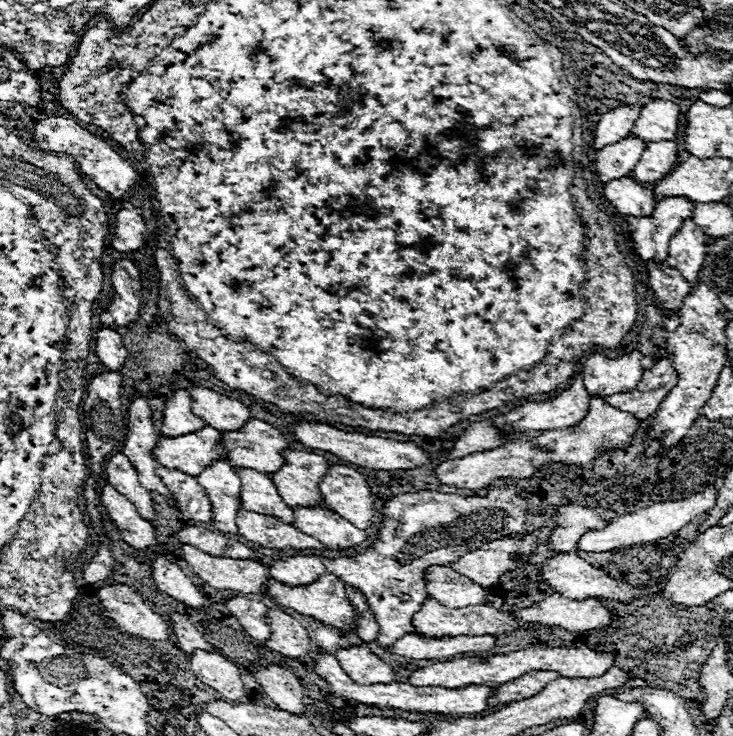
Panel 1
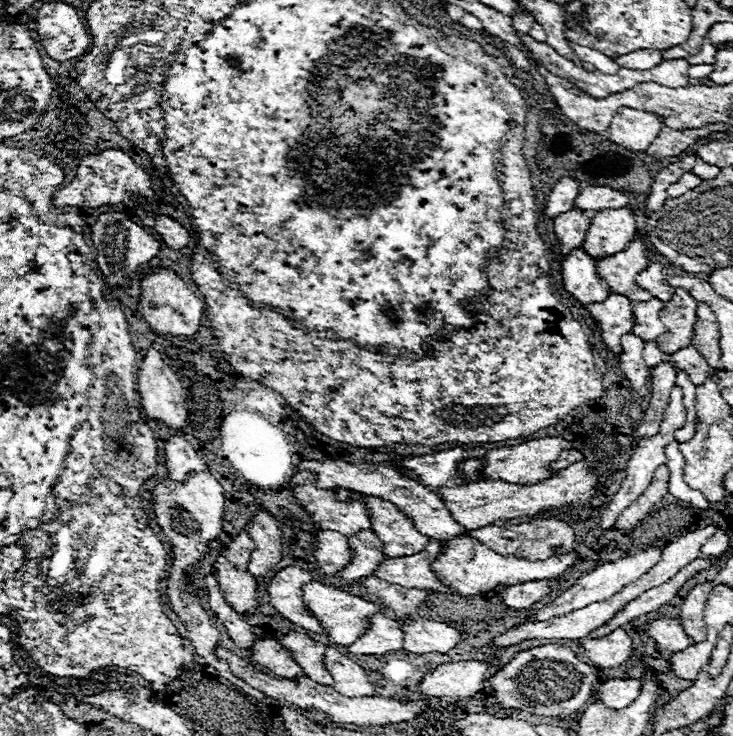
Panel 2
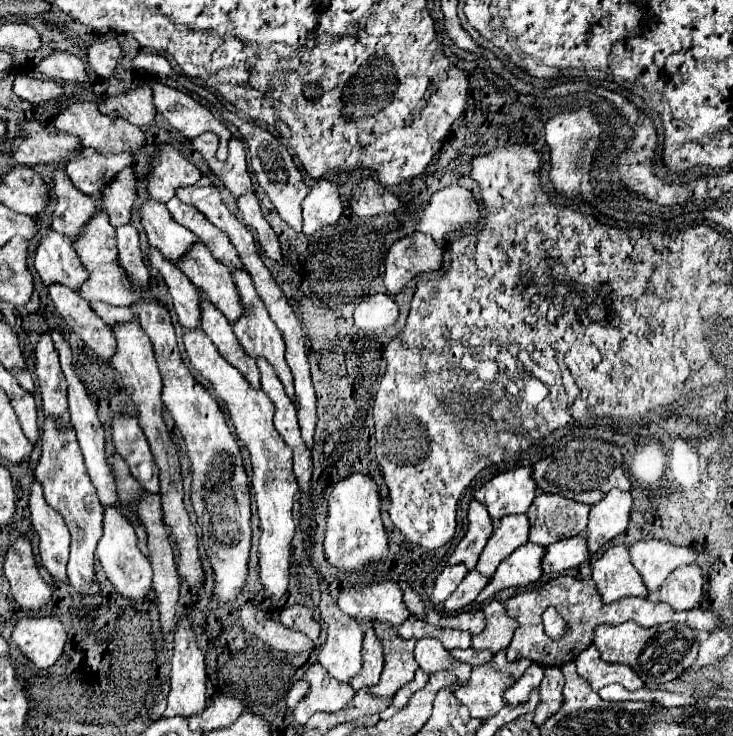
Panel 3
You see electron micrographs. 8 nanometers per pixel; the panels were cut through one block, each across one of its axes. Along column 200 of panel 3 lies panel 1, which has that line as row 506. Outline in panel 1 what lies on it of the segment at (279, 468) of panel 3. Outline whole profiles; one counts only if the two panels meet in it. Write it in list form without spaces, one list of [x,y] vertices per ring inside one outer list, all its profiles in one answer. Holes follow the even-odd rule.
[[[332,464],[320,484],[320,492],[328,502],[328,508],[338,512],[356,528],[366,530],[372,526],[372,520],[376,516],[374,496],[368,482],[358,470]]]

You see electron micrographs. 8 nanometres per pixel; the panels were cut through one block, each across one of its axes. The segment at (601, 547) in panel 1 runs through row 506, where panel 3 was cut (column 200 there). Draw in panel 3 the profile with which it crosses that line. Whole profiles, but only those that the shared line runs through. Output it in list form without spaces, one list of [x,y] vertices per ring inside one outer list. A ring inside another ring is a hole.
[[[180,618],[174,628],[174,656],[170,672],[170,694],[168,706],[162,716],[194,716],[206,708],[206,662],[204,652],[198,646],[194,626],[188,618]]]

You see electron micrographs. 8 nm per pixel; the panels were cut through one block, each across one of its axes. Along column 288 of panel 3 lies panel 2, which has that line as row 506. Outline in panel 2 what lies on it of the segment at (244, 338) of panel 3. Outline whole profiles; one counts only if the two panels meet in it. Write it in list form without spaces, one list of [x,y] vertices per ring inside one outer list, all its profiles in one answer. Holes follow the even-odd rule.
[[[368,496],[366,504],[368,508],[372,508],[372,530],[384,542],[386,556],[412,556],[428,546],[430,536],[420,534],[412,518],[398,510],[392,502]]]

